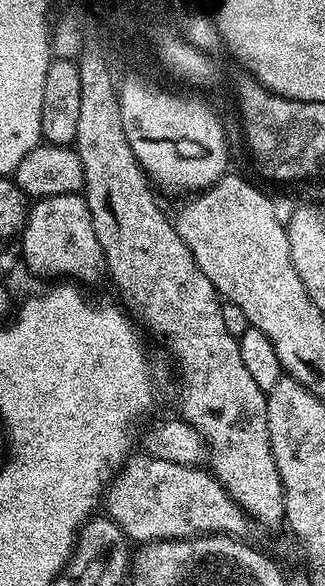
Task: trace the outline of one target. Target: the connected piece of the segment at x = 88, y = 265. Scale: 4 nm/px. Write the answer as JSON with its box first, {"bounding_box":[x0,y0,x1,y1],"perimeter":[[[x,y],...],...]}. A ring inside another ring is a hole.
{"bounding_box":[18,192,105,285],"perimeter":[[[75,192],[39,197],[28,209],[18,248],[22,253],[22,264],[36,276],[71,278],[88,285],[94,283],[105,271],[104,251],[98,242],[98,234],[94,234],[90,206],[83,195]]]}

